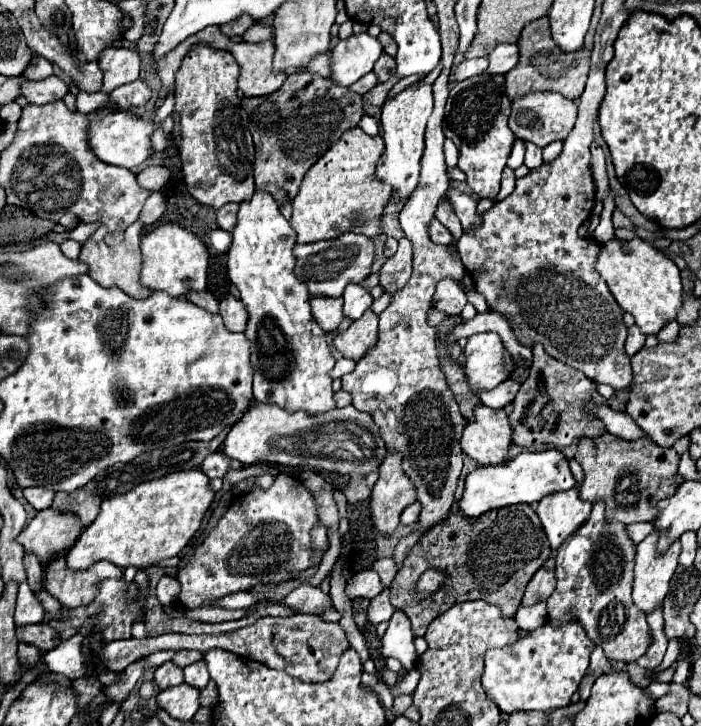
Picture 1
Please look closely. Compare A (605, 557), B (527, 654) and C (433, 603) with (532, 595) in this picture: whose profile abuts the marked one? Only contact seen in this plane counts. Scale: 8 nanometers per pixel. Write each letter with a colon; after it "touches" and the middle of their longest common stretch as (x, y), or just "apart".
A: touches (555, 578)
B: apart
C: touches (532, 577)

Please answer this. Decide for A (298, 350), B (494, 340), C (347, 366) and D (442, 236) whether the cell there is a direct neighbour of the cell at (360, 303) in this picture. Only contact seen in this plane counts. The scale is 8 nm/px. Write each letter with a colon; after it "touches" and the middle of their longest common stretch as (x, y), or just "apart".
A: apart
B: apart
C: apart
D: apart

